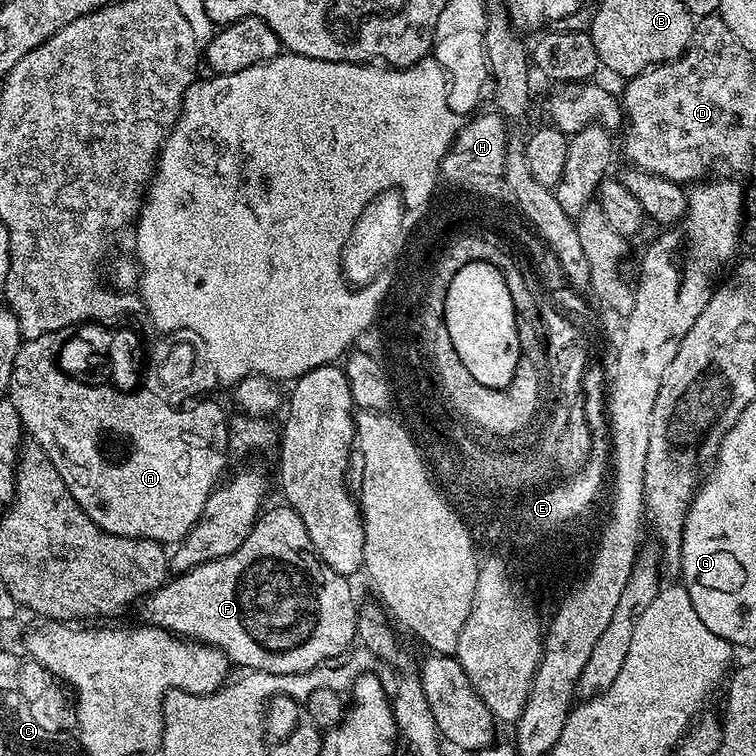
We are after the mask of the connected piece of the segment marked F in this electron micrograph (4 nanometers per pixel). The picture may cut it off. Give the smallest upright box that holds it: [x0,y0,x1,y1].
[143,508,358,674]

